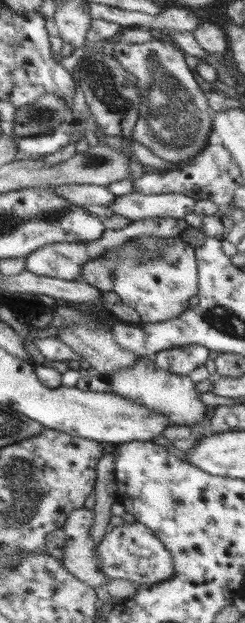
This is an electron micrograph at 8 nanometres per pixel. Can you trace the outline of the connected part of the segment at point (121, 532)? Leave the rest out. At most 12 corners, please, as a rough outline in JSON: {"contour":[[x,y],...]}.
{"contour":[[140,522],[100,542],[109,577],[148,587],[173,578],[173,556]]}

